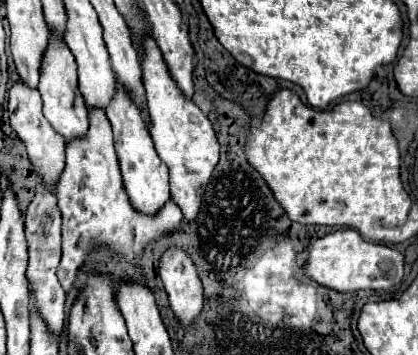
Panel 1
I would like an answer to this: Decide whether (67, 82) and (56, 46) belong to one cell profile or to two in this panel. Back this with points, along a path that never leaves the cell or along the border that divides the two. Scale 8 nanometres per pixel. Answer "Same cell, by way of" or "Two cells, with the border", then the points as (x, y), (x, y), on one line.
Same cell, by way of (56, 68)

